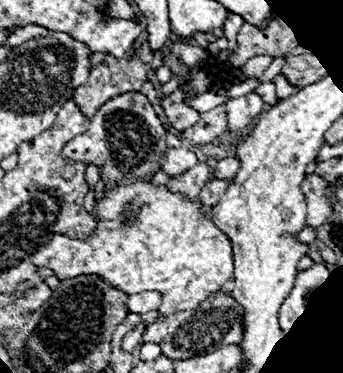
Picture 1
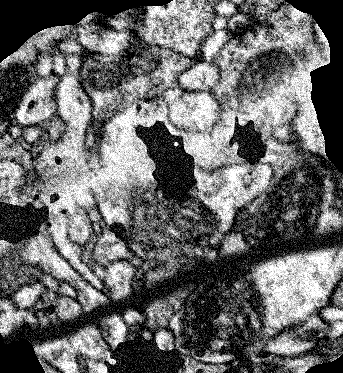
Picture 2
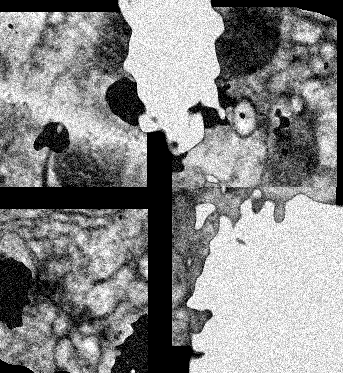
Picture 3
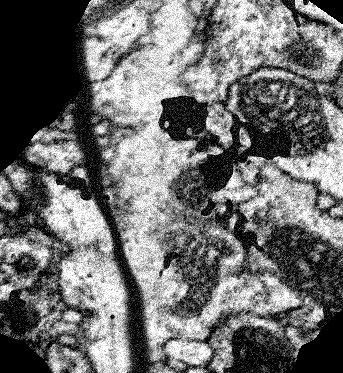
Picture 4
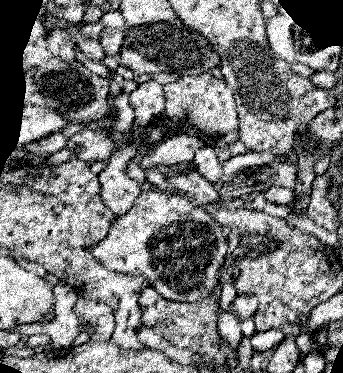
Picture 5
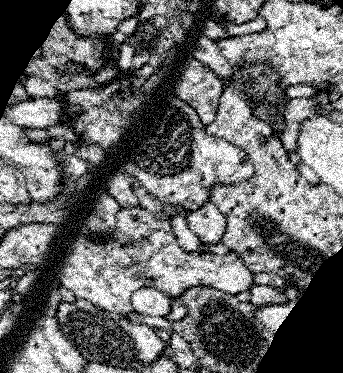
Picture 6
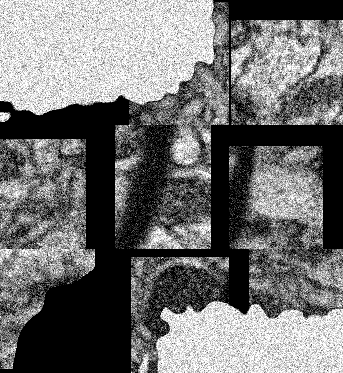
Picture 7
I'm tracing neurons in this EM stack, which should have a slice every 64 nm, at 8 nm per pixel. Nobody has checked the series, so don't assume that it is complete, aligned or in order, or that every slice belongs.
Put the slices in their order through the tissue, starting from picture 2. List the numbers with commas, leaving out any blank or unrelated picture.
2, 4, 1, 3, 6, 5, 7

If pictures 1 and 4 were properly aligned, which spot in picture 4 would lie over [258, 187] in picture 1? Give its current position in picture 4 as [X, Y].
[103, 265]

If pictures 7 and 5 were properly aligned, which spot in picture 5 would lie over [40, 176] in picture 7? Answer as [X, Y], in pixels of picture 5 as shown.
[309, 172]

